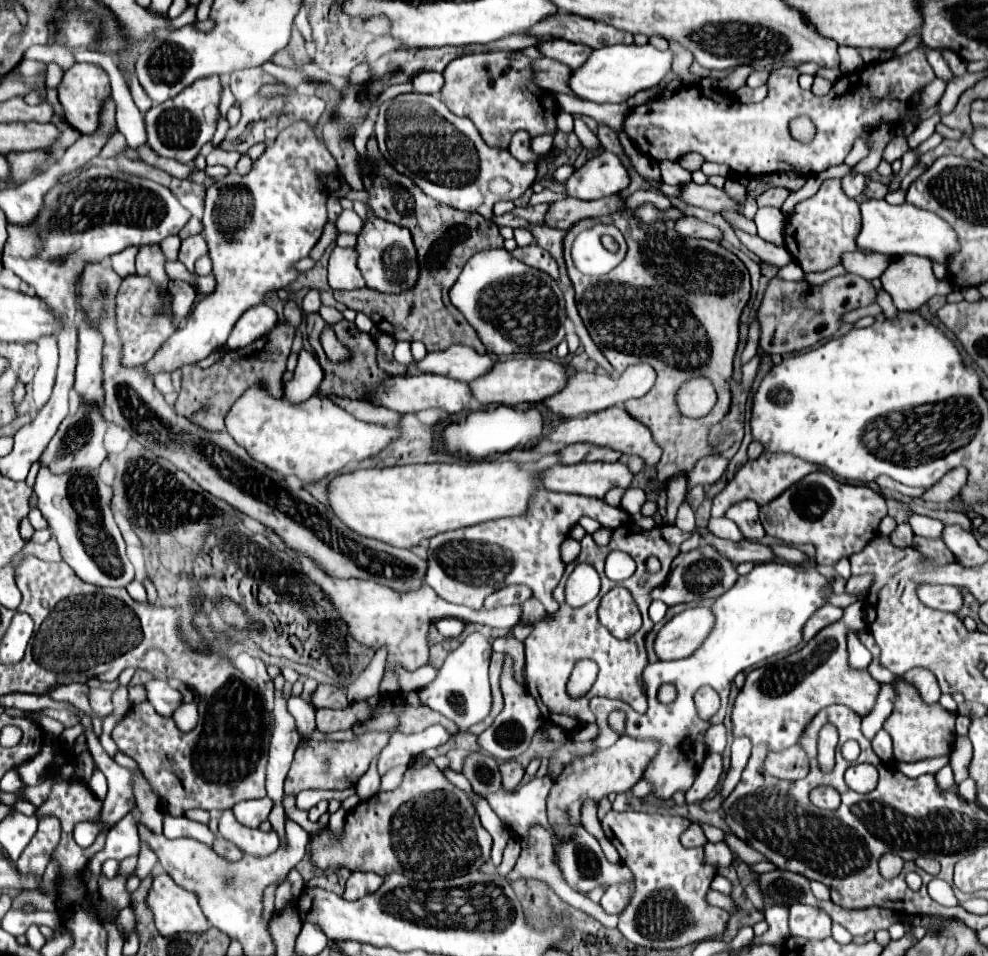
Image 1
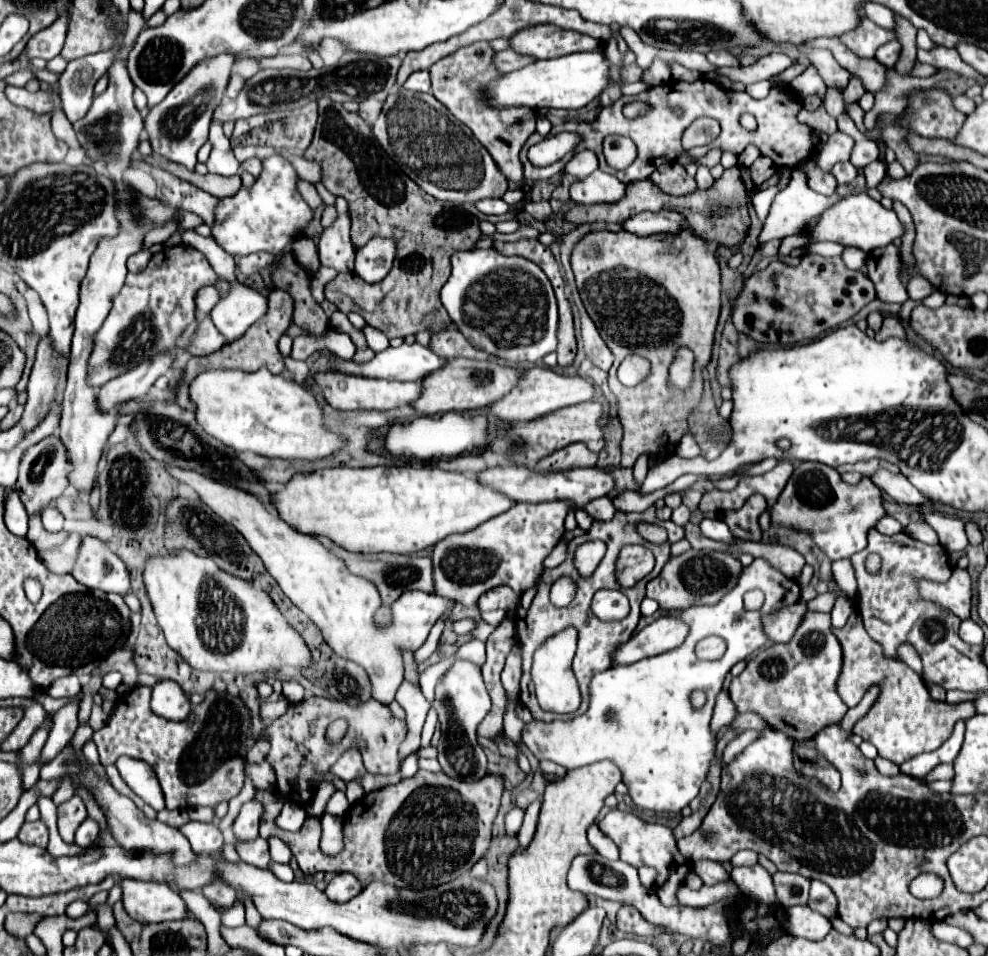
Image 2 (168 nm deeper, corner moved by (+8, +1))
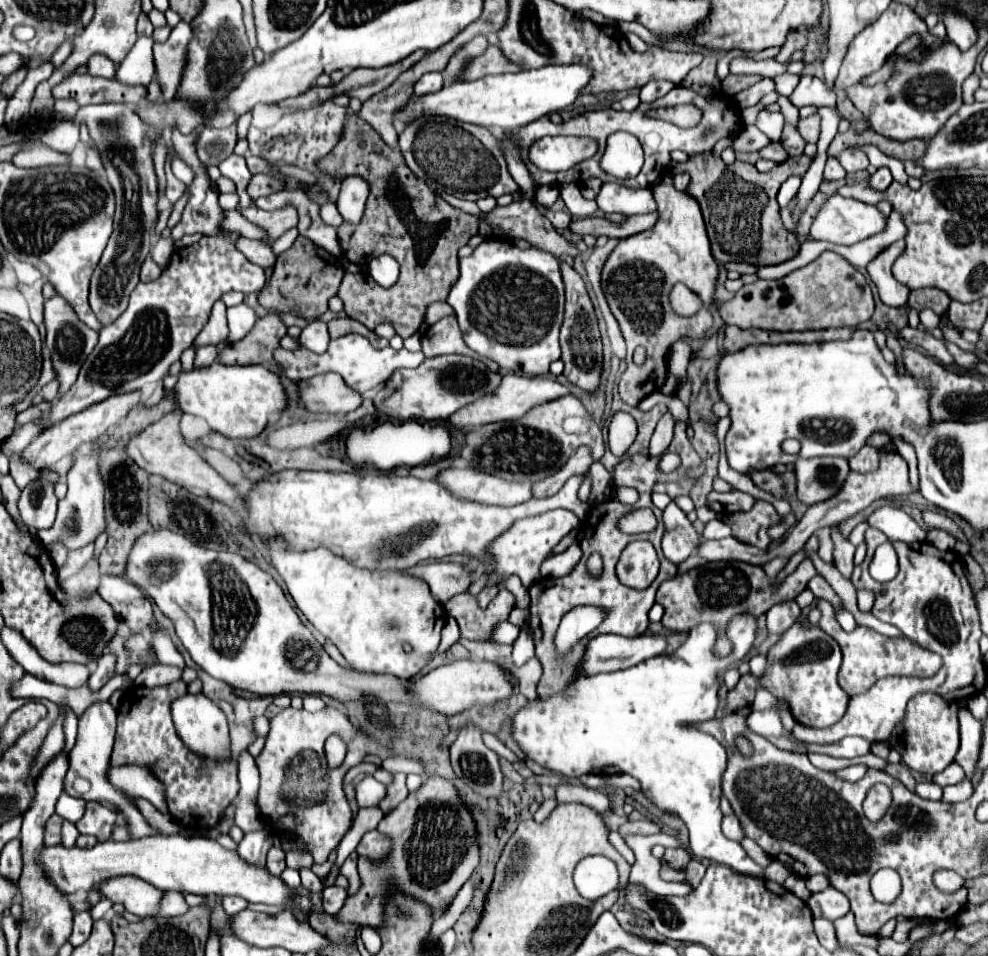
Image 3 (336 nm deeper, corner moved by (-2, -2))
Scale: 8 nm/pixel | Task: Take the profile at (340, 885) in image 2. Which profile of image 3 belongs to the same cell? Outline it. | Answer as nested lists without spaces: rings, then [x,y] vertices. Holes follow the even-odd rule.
[[[329,886],[323,890],[323,910],[327,914],[337,914],[347,900],[347,890],[339,886]]]

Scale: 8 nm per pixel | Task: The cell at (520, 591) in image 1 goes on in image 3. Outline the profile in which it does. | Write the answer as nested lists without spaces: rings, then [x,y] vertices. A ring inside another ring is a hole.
[[[505,588],[499,590],[499,594],[485,610],[479,608],[475,596],[471,596],[469,592],[453,596],[445,604],[447,614],[457,620],[461,628],[461,636],[477,642],[491,642],[491,634],[495,626],[507,620],[513,608],[515,608],[515,596]]]

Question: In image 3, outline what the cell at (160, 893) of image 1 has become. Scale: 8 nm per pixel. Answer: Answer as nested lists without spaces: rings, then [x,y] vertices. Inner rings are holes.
[[[119,876],[115,880],[107,880],[107,884],[99,884],[97,890],[113,904],[123,904],[127,912],[141,918],[157,916],[159,900],[163,896],[161,890],[139,880],[137,876]]]

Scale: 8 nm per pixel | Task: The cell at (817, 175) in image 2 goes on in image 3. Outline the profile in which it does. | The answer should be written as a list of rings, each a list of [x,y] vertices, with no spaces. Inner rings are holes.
[[[829,158],[827,160],[827,164],[825,164],[825,178],[827,180],[841,180],[841,178],[845,178],[845,170],[839,164],[837,158]]]

